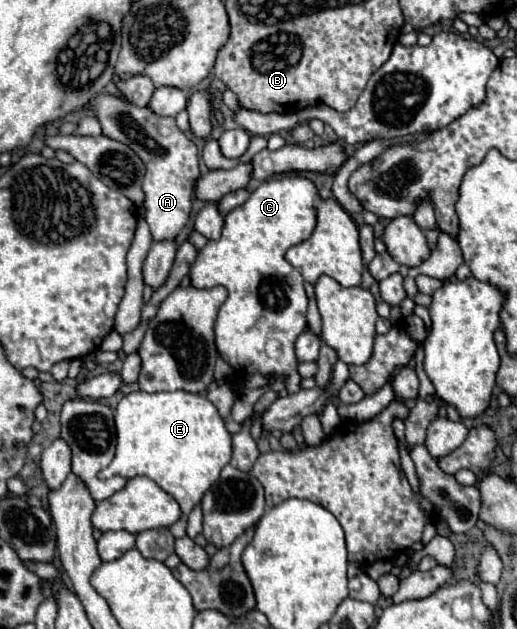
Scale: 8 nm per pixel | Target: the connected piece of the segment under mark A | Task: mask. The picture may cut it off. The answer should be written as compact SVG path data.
M102 93L88 103L88 109L100 121L106 137L128 143L130 149L134 149L134 153L138 153L138 157L144 161L146 223L150 225L154 241L174 239L186 225L192 211L194 187L200 177L198 147L176 127L174 117L160 117L150 107L138 107L124 97Z

